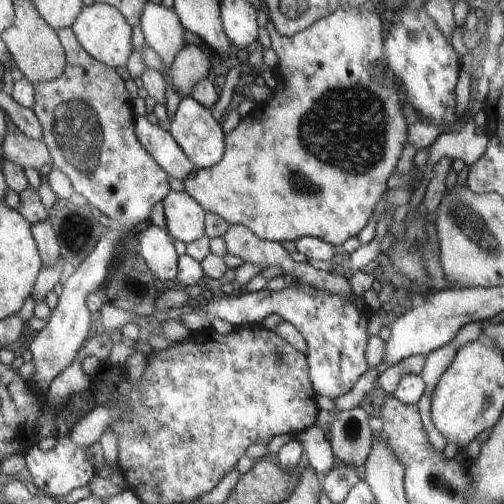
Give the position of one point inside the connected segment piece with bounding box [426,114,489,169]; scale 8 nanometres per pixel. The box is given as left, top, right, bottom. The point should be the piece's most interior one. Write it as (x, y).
(466, 144)

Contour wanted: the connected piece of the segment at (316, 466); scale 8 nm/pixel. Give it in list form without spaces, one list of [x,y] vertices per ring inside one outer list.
[[[314,425],[295,436],[305,450],[305,462],[324,478],[335,470],[336,455],[333,453],[330,441],[322,428]]]

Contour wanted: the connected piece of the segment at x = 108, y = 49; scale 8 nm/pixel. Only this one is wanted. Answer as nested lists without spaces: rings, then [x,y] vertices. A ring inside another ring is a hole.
[[[96,2],[83,10],[72,28],[79,36],[80,42],[94,58],[111,67],[129,66],[131,56],[135,53],[134,28],[118,7]]]

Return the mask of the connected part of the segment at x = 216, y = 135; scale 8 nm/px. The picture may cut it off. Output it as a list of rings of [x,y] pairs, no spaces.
[[[193,96],[183,98],[171,126],[171,133],[198,169],[210,168],[223,160],[224,134],[220,124],[212,118],[210,109]]]

